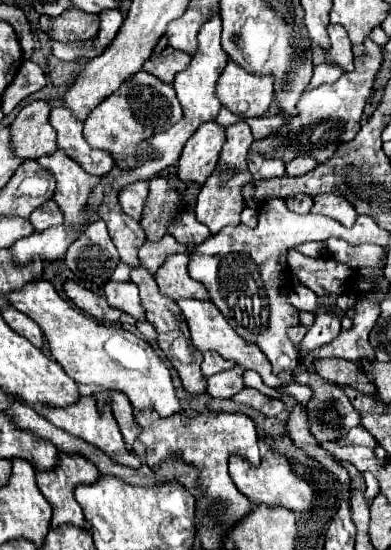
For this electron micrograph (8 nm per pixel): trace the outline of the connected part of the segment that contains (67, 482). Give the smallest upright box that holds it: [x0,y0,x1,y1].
[36,454,100,528]

